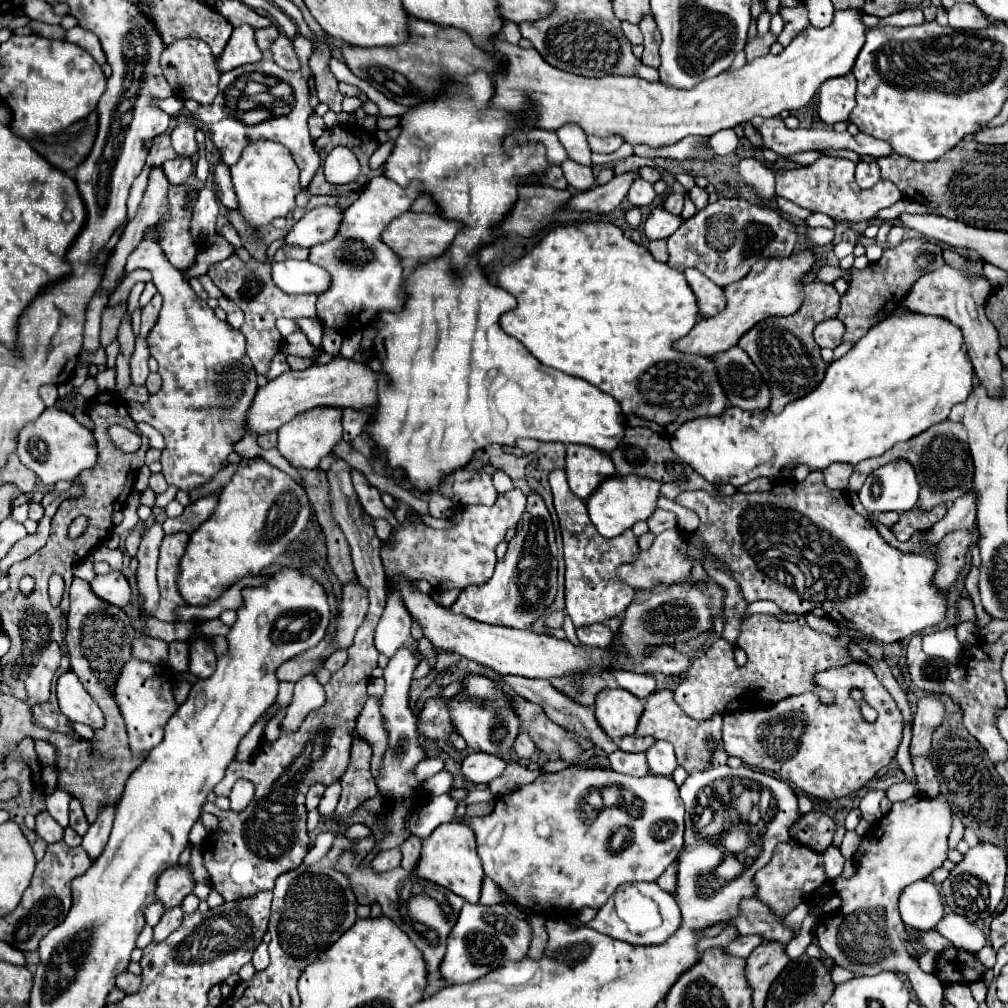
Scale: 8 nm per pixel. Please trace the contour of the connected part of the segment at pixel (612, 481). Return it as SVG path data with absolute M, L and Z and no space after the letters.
M611 475L601 481L595 493L587 497L587 511L597 527L597 531L611 539L615 535L621 535L625 529L633 527L633 523L649 519L649 515L657 509L657 497L659 497L659 483L647 477L637 475Z

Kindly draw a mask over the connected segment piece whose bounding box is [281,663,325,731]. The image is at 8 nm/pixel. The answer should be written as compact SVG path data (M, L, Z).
M321 663L315 671L307 673L301 681L295 683L295 693L293 693L293 701L287 709L285 719L281 721L281 725L287 731L297 729L297 725L301 725L301 721L305 719L305 715L313 709L319 709L321 705L325 705L325 689L323 685L317 681L317 671L323 669L325 663Z

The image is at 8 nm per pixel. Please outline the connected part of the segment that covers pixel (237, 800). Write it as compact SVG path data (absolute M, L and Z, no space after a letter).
M239 779L235 785L233 785L233 791L229 795L231 799L231 809L233 811L243 811L255 797L255 785L247 779Z

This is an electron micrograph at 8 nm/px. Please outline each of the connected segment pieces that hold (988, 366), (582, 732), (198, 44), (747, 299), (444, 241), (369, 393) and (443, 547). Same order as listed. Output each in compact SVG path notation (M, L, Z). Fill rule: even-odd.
M945 263L941 269L927 273L925 277L921 277L913 289L905 295L903 305L907 305L909 309L915 309L919 313L927 313L927 315L941 315L945 319L949 319L951 323L955 323L957 327L961 327L963 337L965 337L965 345L969 351L969 359L973 363L975 369L975 377L979 381L979 385L985 387L985 391L989 393L989 397L1001 399L1003 397L1003 363L997 355L997 351L1001 349L999 345L999 335L997 329L993 327L993 323L989 323L989 319L985 317L985 303L989 293L993 291L989 279L985 275L977 275L977 273L969 273L965 267L957 269L949 263Z
M505 675L501 677L501 681L511 687L517 695L525 697L527 701L535 701L537 705L541 705L545 709L545 713L549 713L549 717L553 721L557 721L559 725L567 727L569 733L575 733L577 737L589 737L597 747L601 747L605 753L613 753L617 749L617 743L609 737L605 737L603 729L597 725L595 721L595 715L593 715L593 709L591 707L585 707L581 703L577 703L575 699L571 699L569 695L561 693L559 689L555 689L547 679L529 679L529 677L515 677L515 675Z
M179 39L171 43L161 55L161 67L163 67L163 75L169 81L169 85L183 99L195 99L201 105L209 105L219 93L221 71L217 65L217 57L211 53L209 45L201 39Z
M801 251L797 255L785 257L785 259L765 259L757 261L753 269L749 271L747 277L741 281L727 285L725 297L727 305L721 313L715 317L703 317L685 337L673 343L673 349L681 353L691 353L691 355L703 355L703 357L713 357L715 353L727 351L737 345L743 333L747 333L757 321L765 317L777 317L777 315L791 315L799 309L803 295L799 291L801 277L809 273L815 267L817 257L811 251Z
M407 211L403 213L401 217L393 219L389 223L389 227L385 229L383 233L383 241L399 255L399 257L411 257L419 263L425 263L425 261L433 261L437 259L439 255L443 255L449 245L453 243L455 235L463 229L463 225L459 221L453 221L453 219L445 219L441 213L413 213L413 211Z
M335 357L327 365L311 365L305 371L287 371L279 375L275 381L269 381L265 387L259 387L251 411L247 415L247 431L259 435L277 431L283 423L313 407L339 407L339 409L375 407L381 377L383 377L381 373L371 371L365 363L345 357Z
M513 489L509 493L501 493L497 501L487 507L487 505L459 505L455 509L455 515L449 519L453 523L451 529L445 531L435 531L423 523L401 523L395 525L395 537L387 547L381 549L381 561L385 567L385 575L391 579L393 575L401 575L407 579L425 579L433 585L437 591L451 591L451 589L465 589L469 585L479 585L487 581L493 575L495 569L495 547L503 541L507 529L517 527L521 513L525 511L525 495L521 489Z

